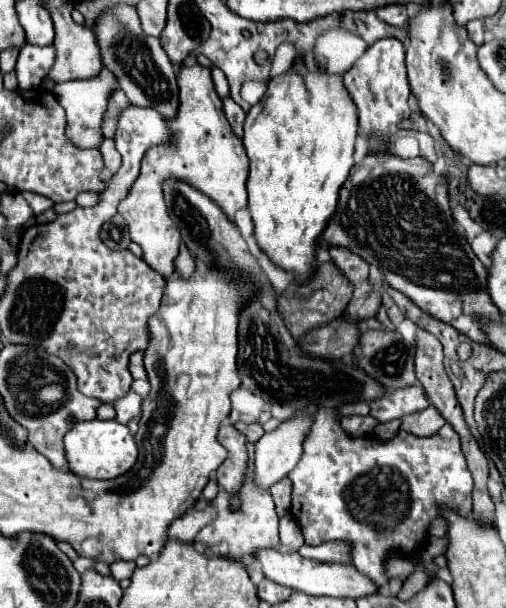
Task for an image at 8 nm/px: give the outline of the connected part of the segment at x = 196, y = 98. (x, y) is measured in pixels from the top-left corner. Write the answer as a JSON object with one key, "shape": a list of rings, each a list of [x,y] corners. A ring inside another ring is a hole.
{"shape":[[[199,64],[181,66],[177,84],[179,108],[175,118],[165,120],[171,130],[171,144],[149,148],[143,158],[139,178],[135,180],[129,196],[119,204],[119,214],[127,220],[131,240],[141,246],[143,260],[163,276],[169,276],[175,270],[173,260],[179,254],[177,226],[173,226],[173,220],[167,216],[165,200],[161,194],[161,182],[167,176],[175,176],[203,190],[203,194],[207,194],[221,206],[229,220],[233,220],[239,208],[247,206],[245,182],[249,174],[249,158],[245,154],[241,138],[233,134],[221,110],[221,98],[215,92],[209,70]]]}

